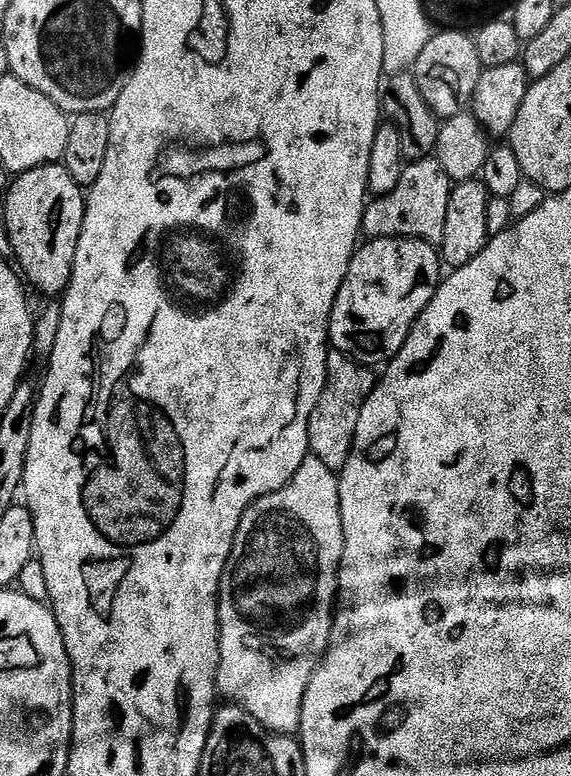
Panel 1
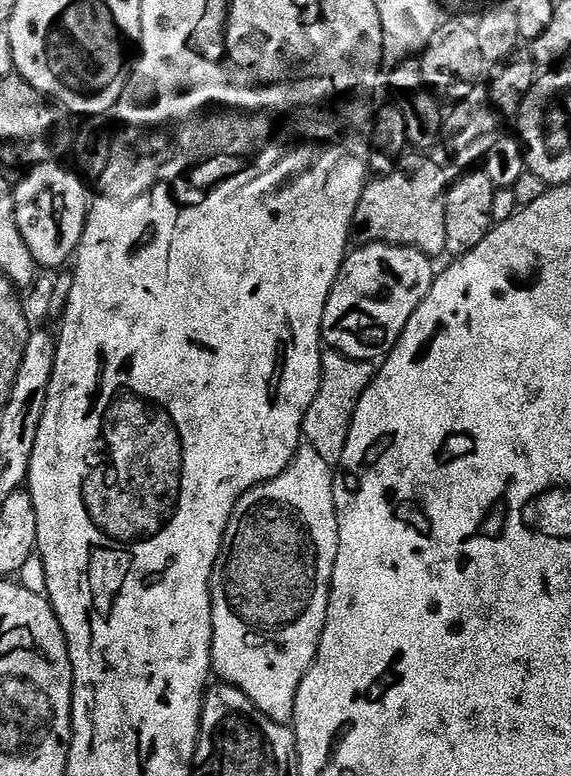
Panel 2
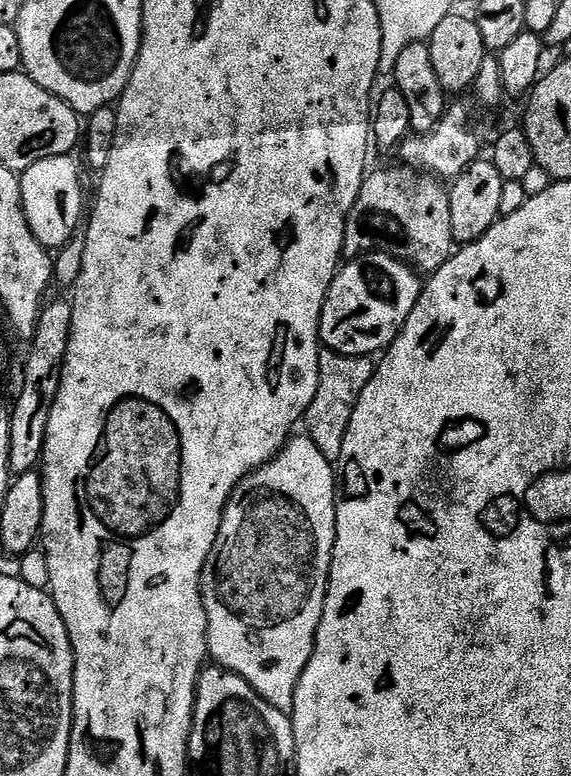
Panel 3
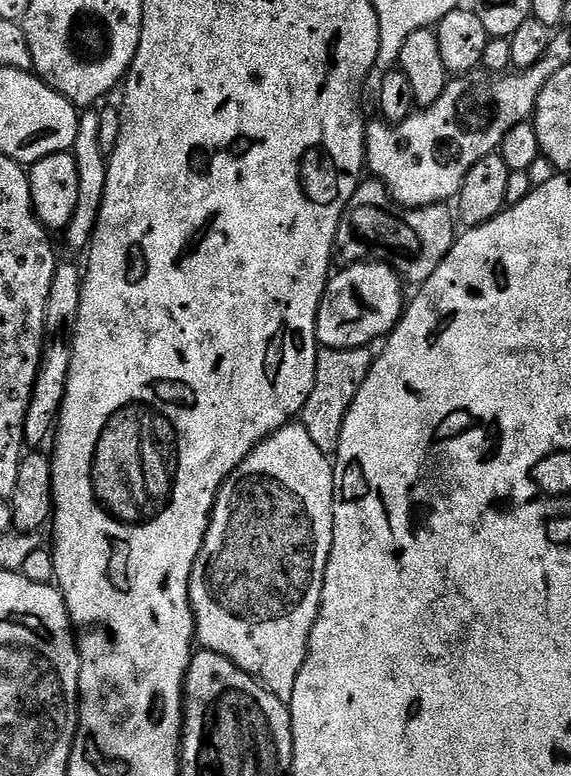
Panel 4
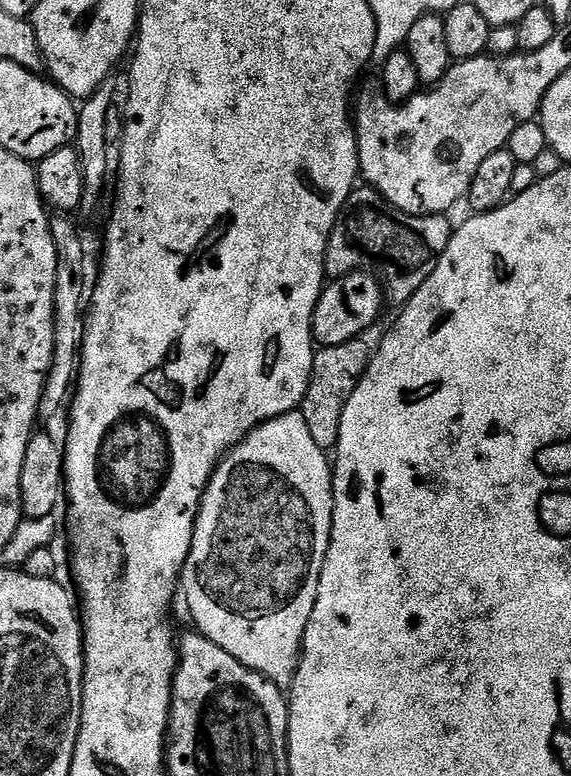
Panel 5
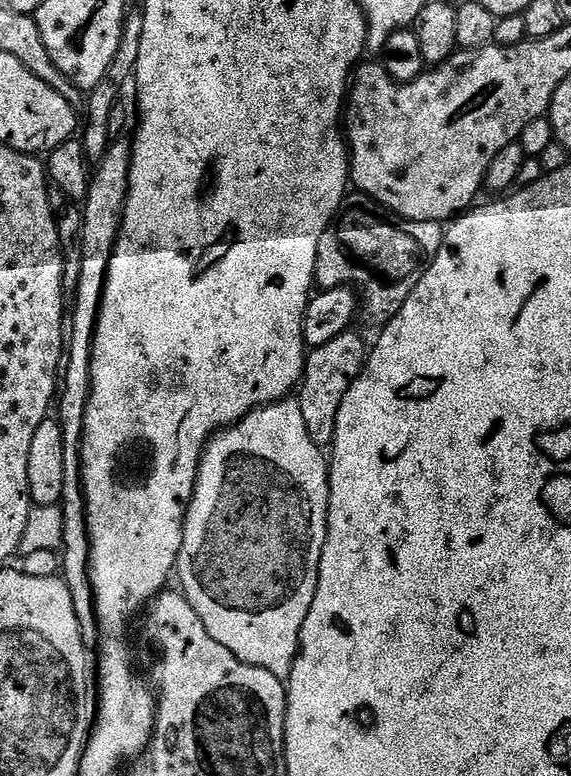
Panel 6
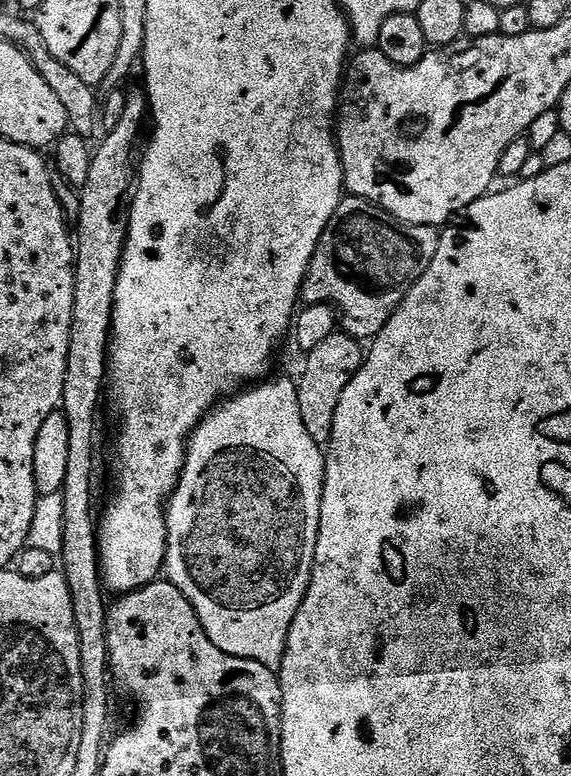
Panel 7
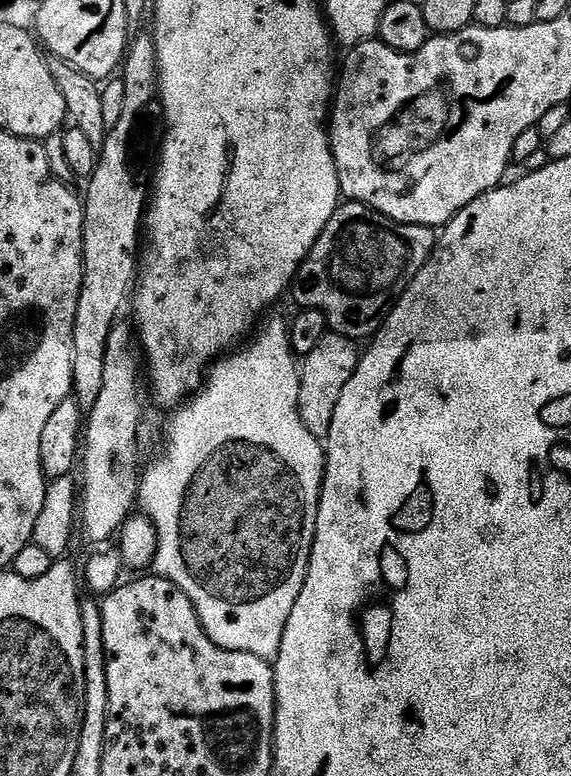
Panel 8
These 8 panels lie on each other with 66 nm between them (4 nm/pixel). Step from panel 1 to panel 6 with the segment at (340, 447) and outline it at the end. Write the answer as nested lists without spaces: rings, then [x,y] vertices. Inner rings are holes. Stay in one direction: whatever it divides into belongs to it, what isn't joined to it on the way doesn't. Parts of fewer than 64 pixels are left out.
[[[356,330],[338,334],[338,338],[330,338],[326,346],[318,346],[307,353],[298,399],[302,418],[306,421],[306,430],[322,450],[327,449],[332,443],[338,426],[338,410],[342,407],[342,398],[346,398],[346,390],[350,390],[350,386],[364,371],[368,353],[369,349],[366,344],[364,348],[364,340]]]

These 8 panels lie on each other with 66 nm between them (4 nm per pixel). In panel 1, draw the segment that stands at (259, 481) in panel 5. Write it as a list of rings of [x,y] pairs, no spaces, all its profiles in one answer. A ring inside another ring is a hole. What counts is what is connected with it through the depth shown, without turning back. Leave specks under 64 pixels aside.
[[[309,454],[302,462],[298,474],[282,490],[274,490],[274,494],[260,496],[242,514],[242,522],[234,534],[234,546],[230,550],[230,558],[224,567],[220,583],[220,665],[216,671],[216,686],[221,697],[235,707],[244,708],[266,730],[277,732],[283,736],[299,733],[302,718],[302,698],[306,694],[306,686],[310,686],[310,678],[320,665],[326,654],[330,634],[332,633],[332,617],[338,604],[338,581],[340,579],[340,559],[344,553],[344,535],[342,534],[342,514],[340,513],[340,481],[337,473],[326,466],[326,462],[318,462],[318,458]]]

